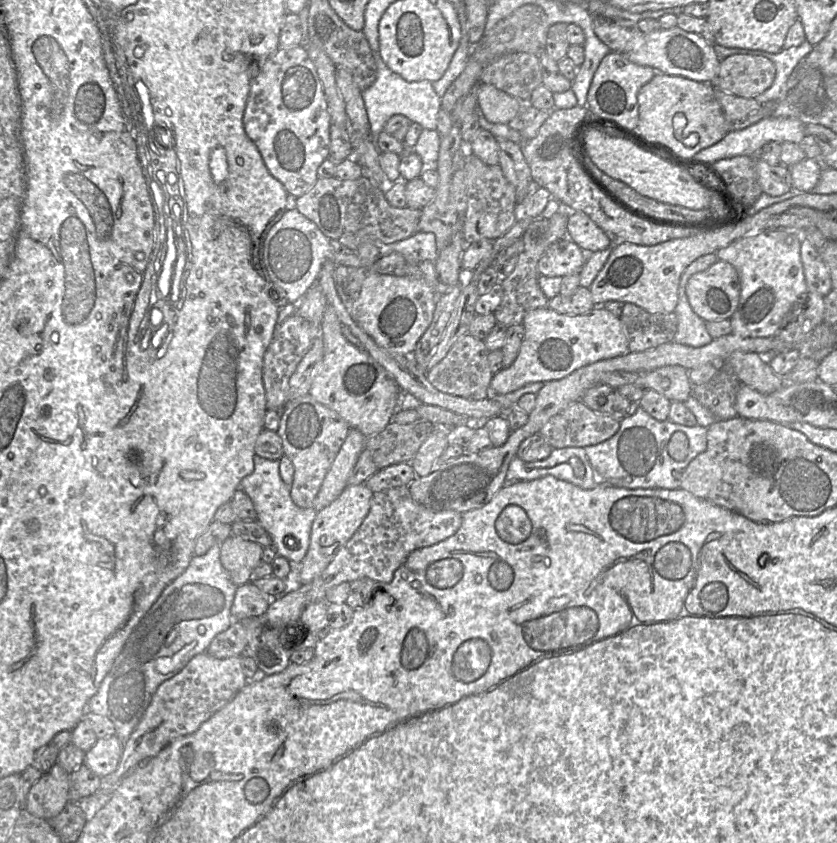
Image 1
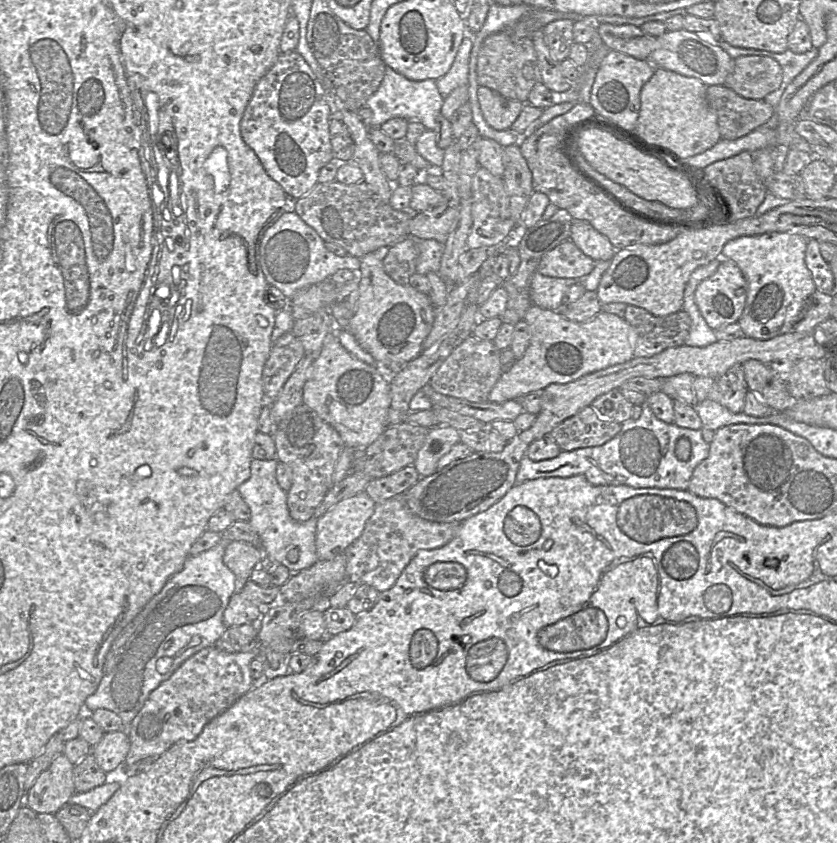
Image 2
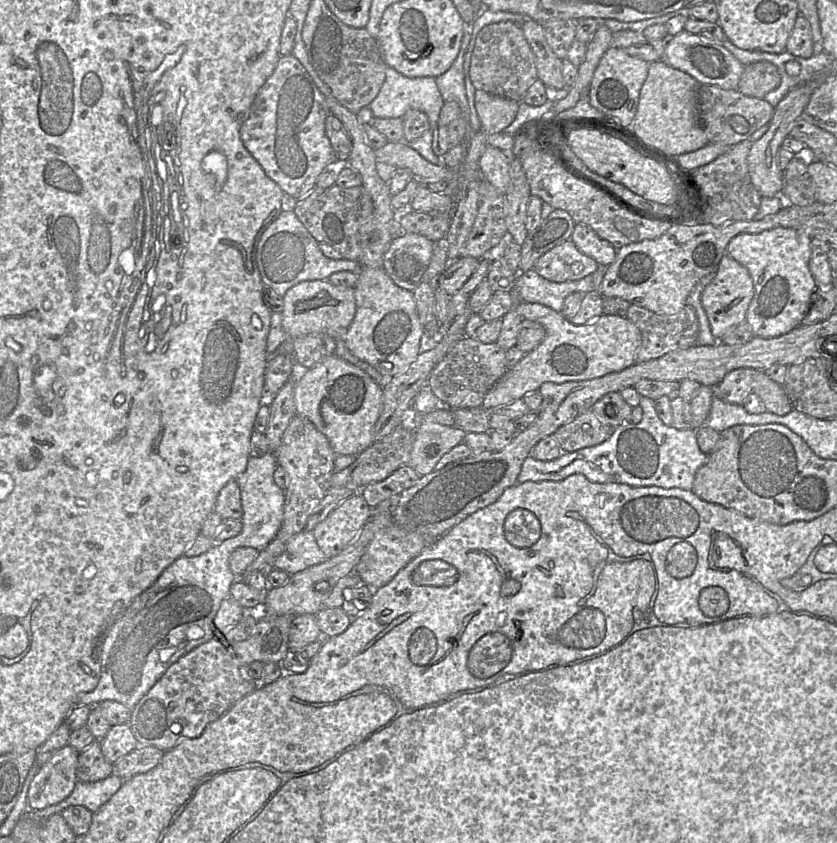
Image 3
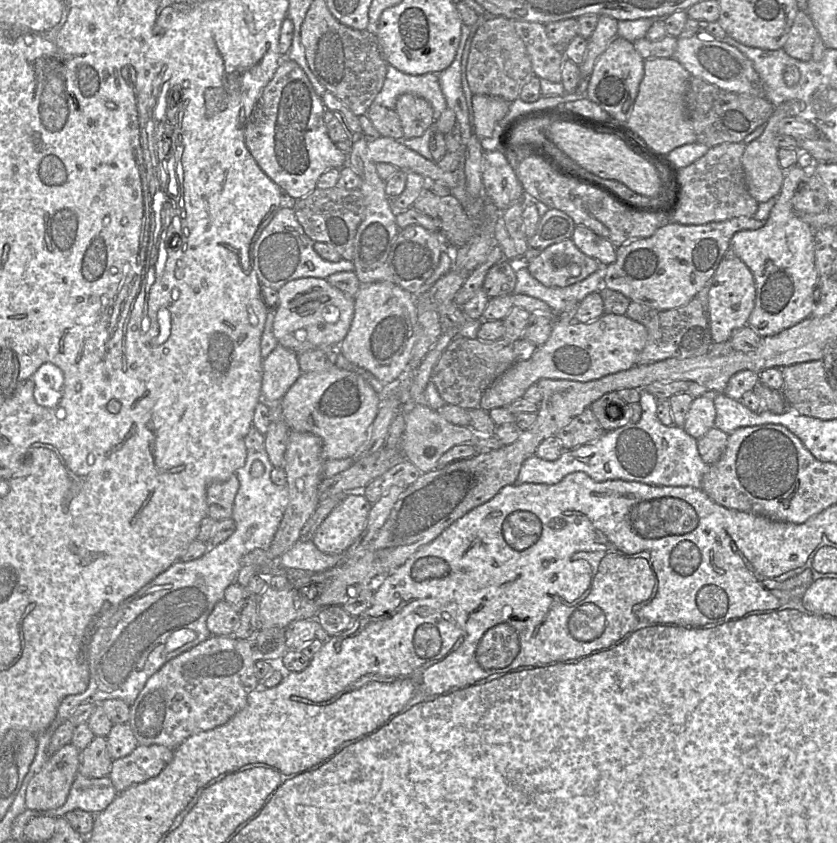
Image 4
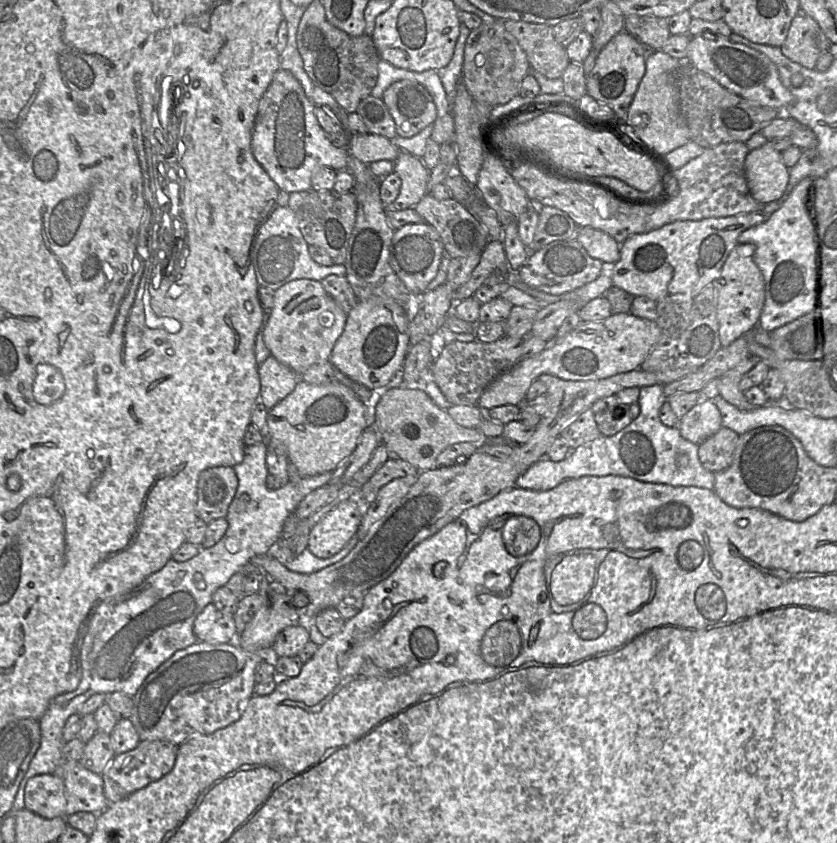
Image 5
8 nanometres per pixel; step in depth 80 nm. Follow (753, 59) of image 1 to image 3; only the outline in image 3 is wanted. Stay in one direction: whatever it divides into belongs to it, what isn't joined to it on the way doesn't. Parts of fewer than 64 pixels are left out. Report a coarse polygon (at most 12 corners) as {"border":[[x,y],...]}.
{"border":[[744,66],[736,90],[764,99],[780,82],[777,67]]}

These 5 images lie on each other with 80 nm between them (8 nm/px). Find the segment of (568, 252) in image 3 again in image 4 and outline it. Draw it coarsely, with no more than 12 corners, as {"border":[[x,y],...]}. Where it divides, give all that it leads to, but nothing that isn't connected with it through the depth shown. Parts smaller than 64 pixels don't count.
{"border":[[572,239],[548,246],[527,263],[547,287],[566,287],[600,263]]}

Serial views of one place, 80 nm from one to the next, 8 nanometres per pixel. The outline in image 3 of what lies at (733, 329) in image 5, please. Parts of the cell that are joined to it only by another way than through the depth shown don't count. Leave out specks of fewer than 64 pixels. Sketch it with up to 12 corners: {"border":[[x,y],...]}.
{"border":[[725,253],[702,306],[719,342],[746,322],[754,284]]}

